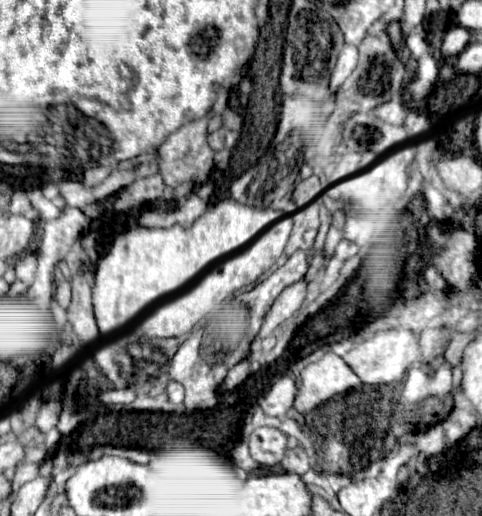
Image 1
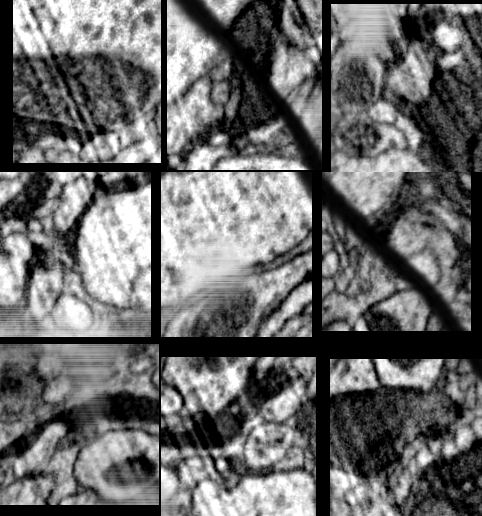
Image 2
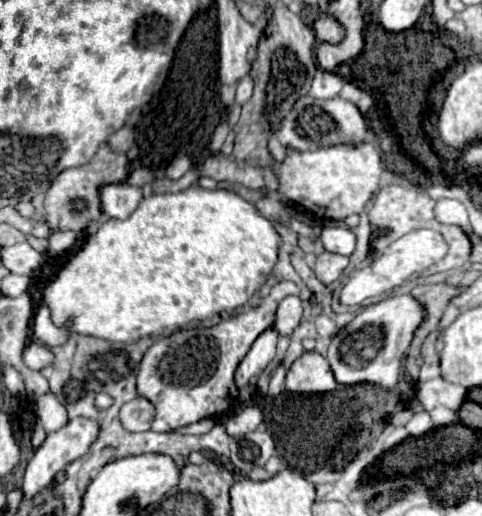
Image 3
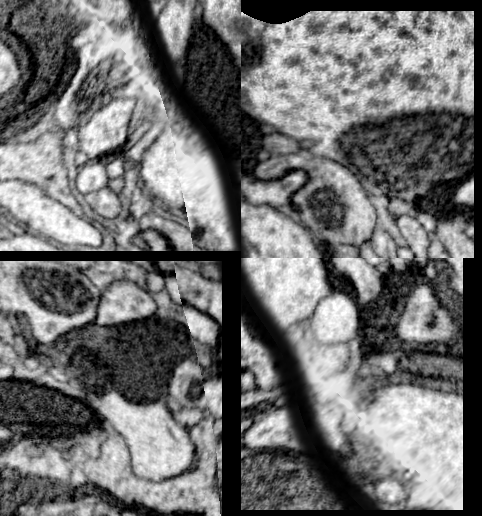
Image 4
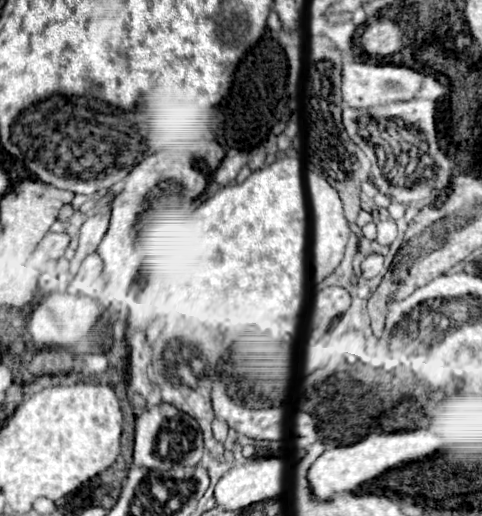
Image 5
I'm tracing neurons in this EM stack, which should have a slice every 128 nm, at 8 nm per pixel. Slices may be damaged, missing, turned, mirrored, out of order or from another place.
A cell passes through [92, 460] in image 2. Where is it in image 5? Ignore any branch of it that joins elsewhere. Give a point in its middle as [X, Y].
[241, 487]

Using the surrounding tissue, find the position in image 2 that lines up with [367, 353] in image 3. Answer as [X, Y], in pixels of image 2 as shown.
[413, 364]

